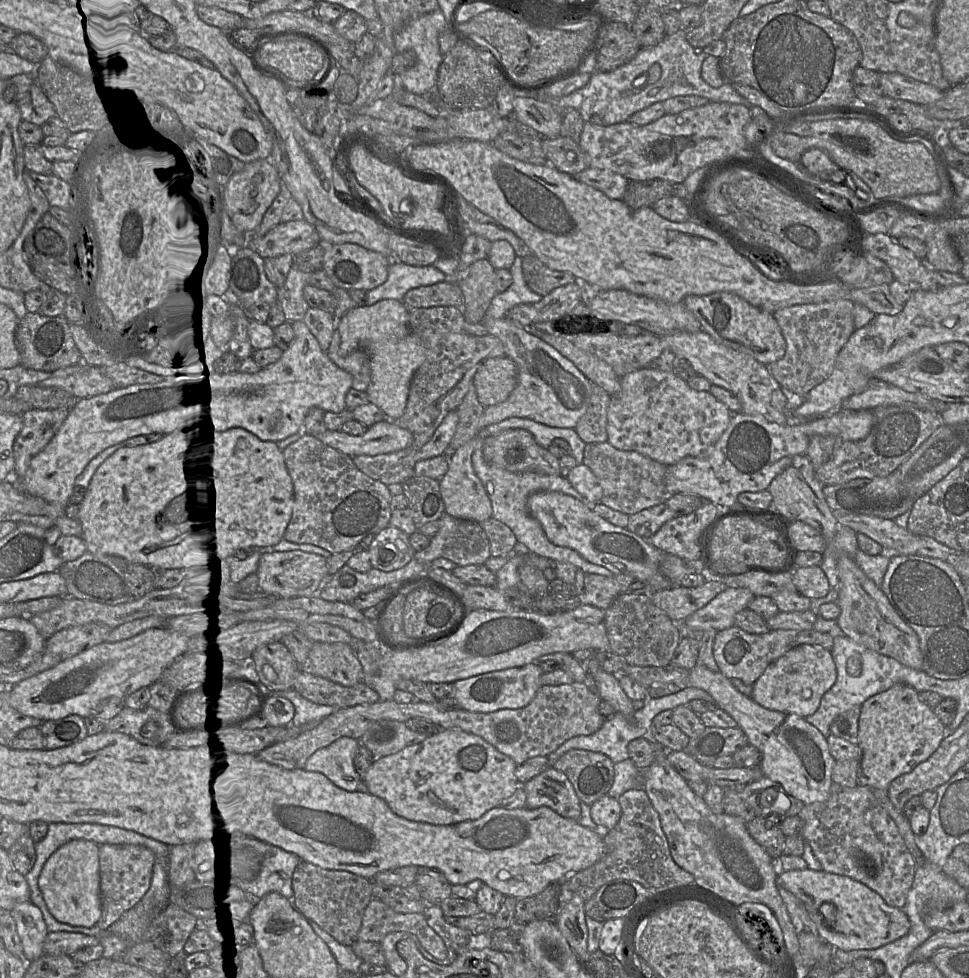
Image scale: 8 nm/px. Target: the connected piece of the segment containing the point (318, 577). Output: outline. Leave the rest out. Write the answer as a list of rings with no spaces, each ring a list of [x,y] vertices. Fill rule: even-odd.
[[[300,550],[271,552],[261,555],[257,566],[258,590],[280,598],[312,596],[328,578],[327,559],[315,553]]]

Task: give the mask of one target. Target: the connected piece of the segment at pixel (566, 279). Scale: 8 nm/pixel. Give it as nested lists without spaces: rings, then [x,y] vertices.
[[[535,255],[522,258],[522,272],[528,287],[542,297],[558,287],[576,282],[572,273],[552,270]]]

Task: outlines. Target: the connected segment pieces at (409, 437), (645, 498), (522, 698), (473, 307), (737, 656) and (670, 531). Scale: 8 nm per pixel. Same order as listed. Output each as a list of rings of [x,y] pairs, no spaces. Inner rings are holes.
[[[383,420],[367,427],[361,435],[350,435],[341,430],[326,430],[318,438],[324,444],[349,455],[375,456],[405,449],[413,441],[413,434],[394,424]]]
[[[608,441],[587,444],[584,449],[584,465],[595,475],[602,487],[600,503],[629,516],[644,509],[665,503],[674,493],[667,489],[667,466],[636,451],[619,450]]]
[[[537,663],[487,672],[455,681],[449,697],[454,698],[461,709],[471,712],[490,713],[501,709],[518,709],[525,707],[533,700],[541,687],[540,677],[542,674]]]
[[[488,258],[481,259],[457,273],[457,284],[464,296],[462,308],[465,321],[480,323],[497,294],[495,271]]]
[[[737,626],[718,631],[713,642],[713,658],[719,671],[728,679],[739,679],[753,685],[766,668],[789,650],[799,645],[814,645],[831,651],[834,638],[816,630],[770,630],[765,634],[750,634]]]
[[[703,501],[694,512],[666,522],[648,541],[662,552],[682,560],[700,559],[700,534],[720,512],[720,507],[714,503]]]

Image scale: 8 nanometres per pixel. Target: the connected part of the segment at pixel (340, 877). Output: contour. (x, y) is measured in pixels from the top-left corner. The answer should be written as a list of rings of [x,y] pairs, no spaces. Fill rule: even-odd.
[[[301,861],[296,867],[292,886],[293,905],[313,920],[339,943],[352,946],[362,925],[363,913],[372,900],[372,881],[347,871],[328,870],[315,864]]]

